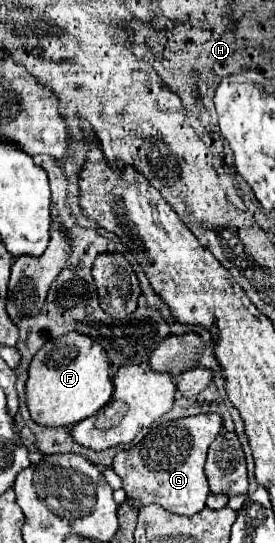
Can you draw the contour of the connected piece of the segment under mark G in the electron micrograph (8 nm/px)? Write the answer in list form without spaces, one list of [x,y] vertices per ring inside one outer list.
[[[197,414],[159,424],[133,448],[117,452],[111,468],[121,478],[121,488],[129,498],[141,504],[159,504],[167,512],[179,516],[193,516],[205,508],[209,496],[203,466],[209,442],[215,440],[221,428],[223,420],[219,414]]]

